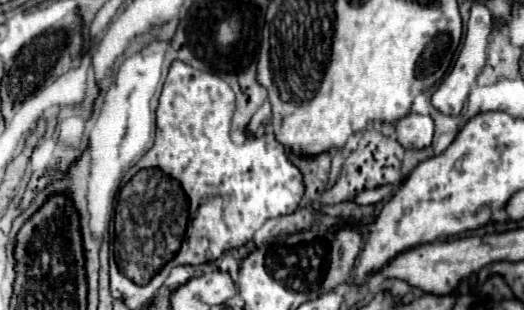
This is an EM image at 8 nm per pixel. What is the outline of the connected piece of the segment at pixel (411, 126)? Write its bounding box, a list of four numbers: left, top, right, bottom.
[396,114,434,148]

